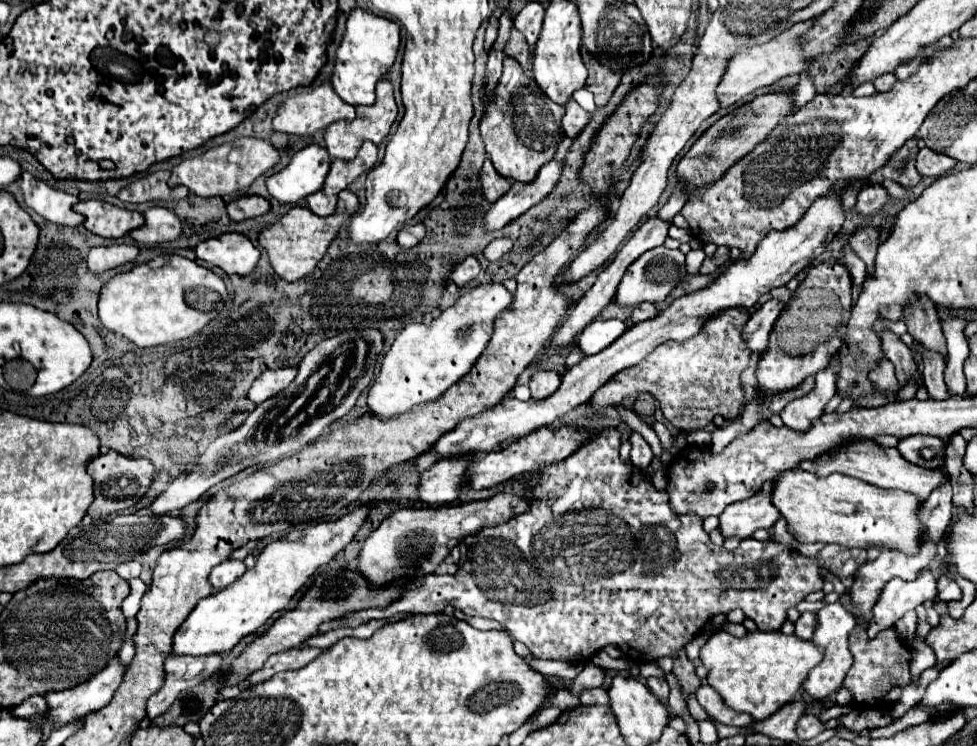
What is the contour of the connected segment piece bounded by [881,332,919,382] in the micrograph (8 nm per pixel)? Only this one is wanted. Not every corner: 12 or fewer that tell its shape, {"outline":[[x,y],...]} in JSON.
{"outline":[[887,332],[881,336],[887,360],[901,368],[897,378],[903,382],[915,376],[919,382],[913,352]]}

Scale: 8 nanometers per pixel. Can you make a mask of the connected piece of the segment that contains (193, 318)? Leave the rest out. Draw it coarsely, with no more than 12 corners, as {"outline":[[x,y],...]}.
{"outline":[[183,256],[111,278],[99,318],[139,348],[203,330],[229,300]]}

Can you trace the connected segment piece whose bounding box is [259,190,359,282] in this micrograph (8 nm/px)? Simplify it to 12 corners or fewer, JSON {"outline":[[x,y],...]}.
{"outline":[[349,190],[321,218],[295,206],[259,234],[287,282],[309,276],[359,208]]}

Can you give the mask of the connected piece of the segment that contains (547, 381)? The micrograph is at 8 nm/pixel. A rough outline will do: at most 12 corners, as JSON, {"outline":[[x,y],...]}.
{"outline":[[537,370],[529,388],[533,398],[545,398],[559,388],[561,374]]}

